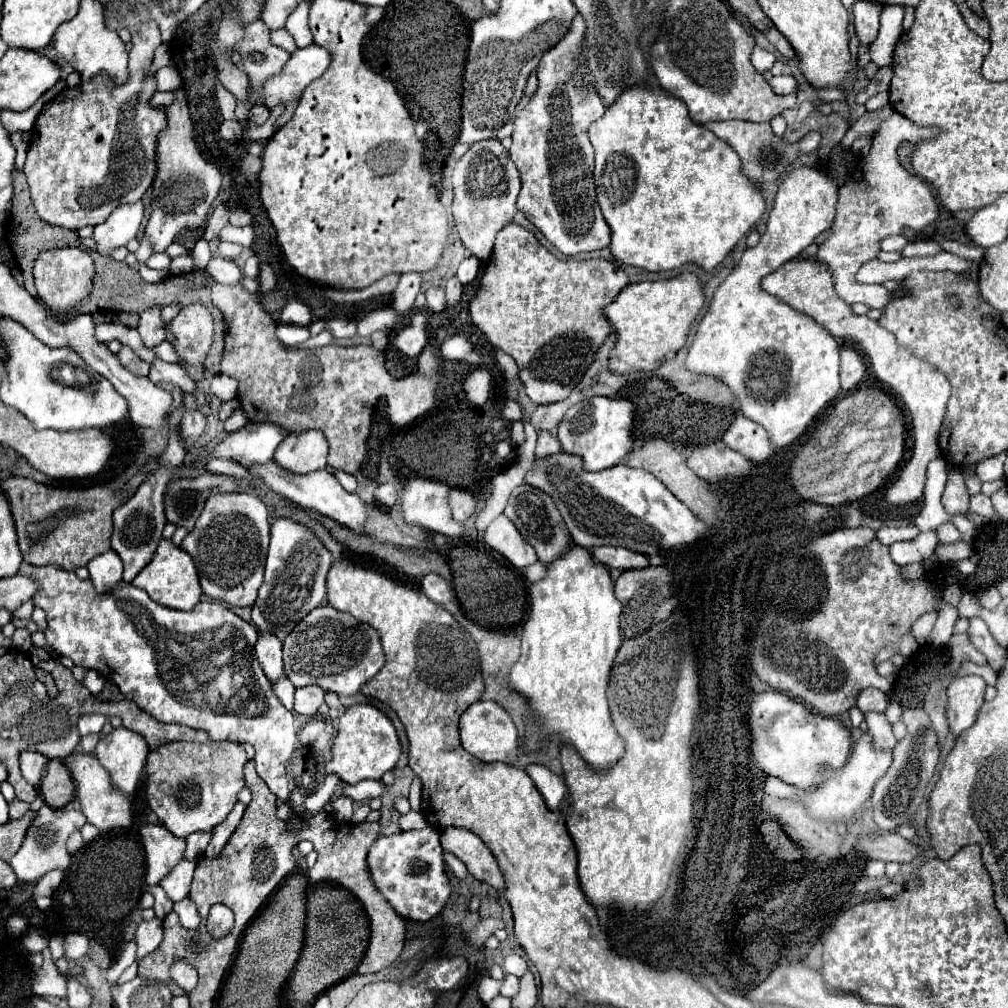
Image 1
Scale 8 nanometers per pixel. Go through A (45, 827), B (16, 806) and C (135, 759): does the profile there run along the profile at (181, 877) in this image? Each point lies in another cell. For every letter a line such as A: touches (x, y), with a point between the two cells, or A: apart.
A: apart
B: apart
C: apart

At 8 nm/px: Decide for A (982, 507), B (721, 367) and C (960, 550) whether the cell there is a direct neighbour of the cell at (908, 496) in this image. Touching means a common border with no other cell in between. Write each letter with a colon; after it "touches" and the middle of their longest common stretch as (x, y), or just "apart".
A: apart
B: touches (789, 304)
C: apart

